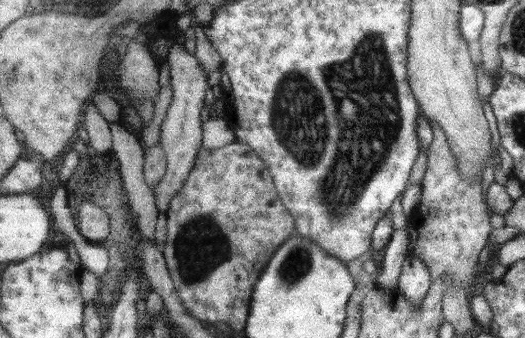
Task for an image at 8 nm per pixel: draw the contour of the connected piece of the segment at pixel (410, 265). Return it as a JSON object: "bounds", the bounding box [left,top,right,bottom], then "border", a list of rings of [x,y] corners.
{"bounds":[397,256,431,305],"border":[[[408,256],[402,262],[397,279],[397,290],[413,305],[419,305],[419,301],[428,290],[431,277],[422,260],[416,256]]]}

